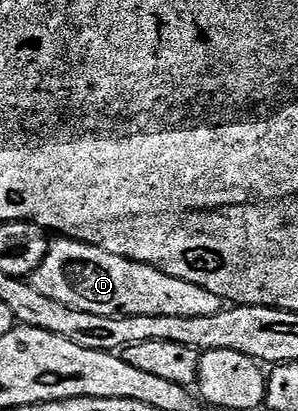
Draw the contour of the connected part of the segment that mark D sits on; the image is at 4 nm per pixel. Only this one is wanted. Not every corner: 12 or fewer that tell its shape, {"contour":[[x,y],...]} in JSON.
{"contour":[[57,237],[32,286],[94,316],[214,316],[190,280]]}

